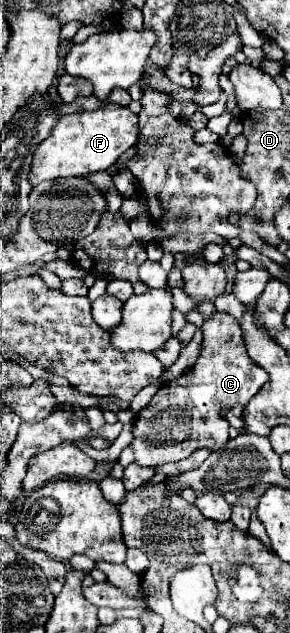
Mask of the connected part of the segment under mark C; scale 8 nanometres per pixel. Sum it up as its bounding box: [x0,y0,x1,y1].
[133,312,267,468]

